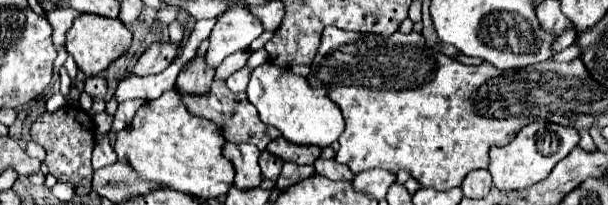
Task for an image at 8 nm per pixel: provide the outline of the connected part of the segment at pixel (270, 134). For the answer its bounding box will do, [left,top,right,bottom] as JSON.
[182,79,278,149]

